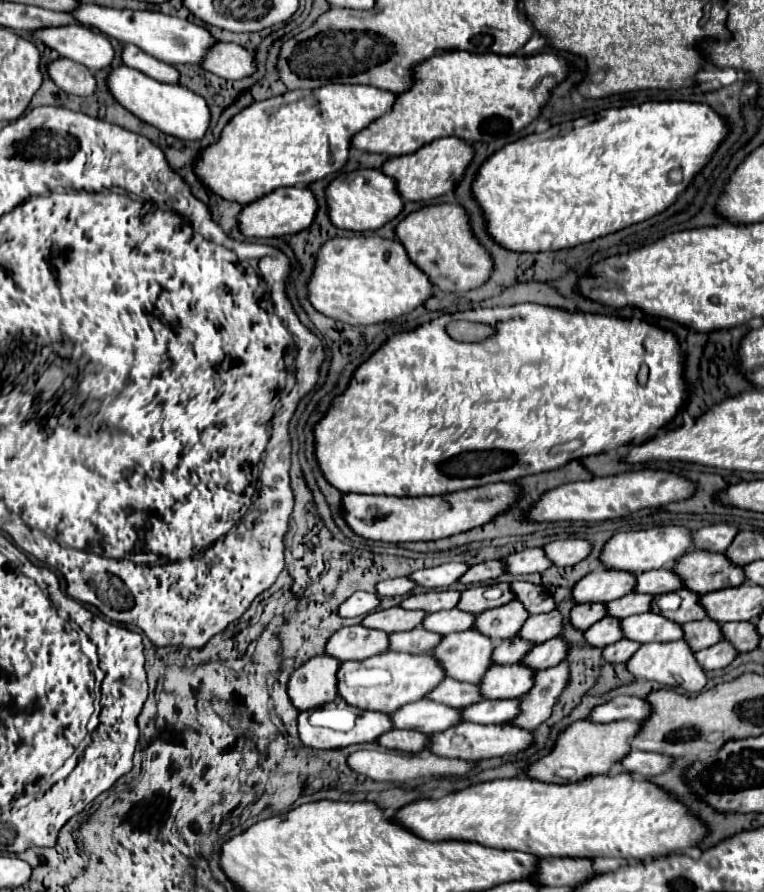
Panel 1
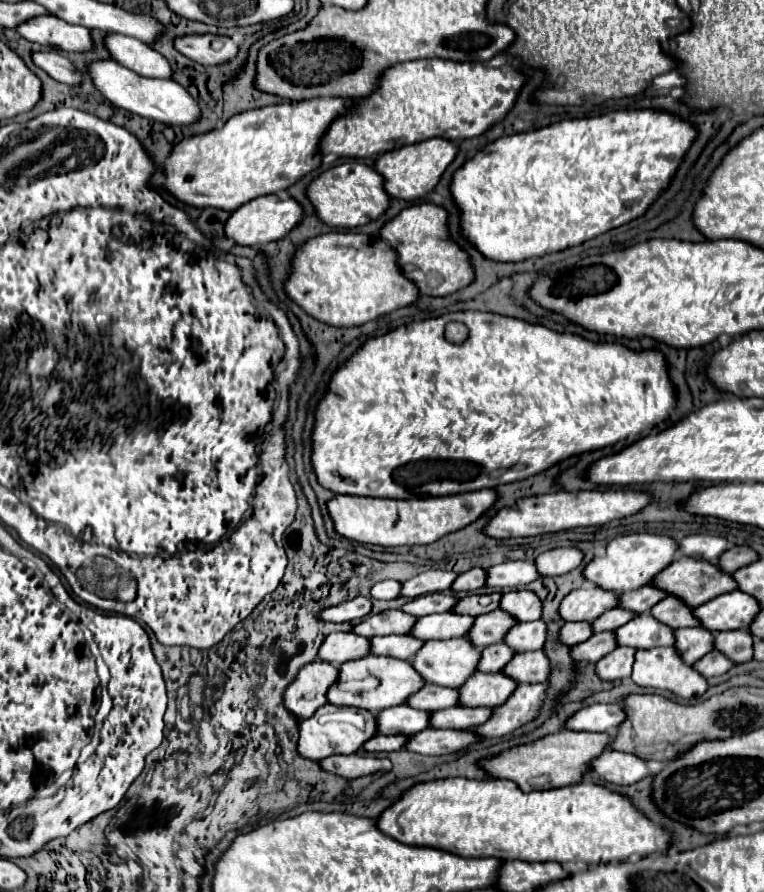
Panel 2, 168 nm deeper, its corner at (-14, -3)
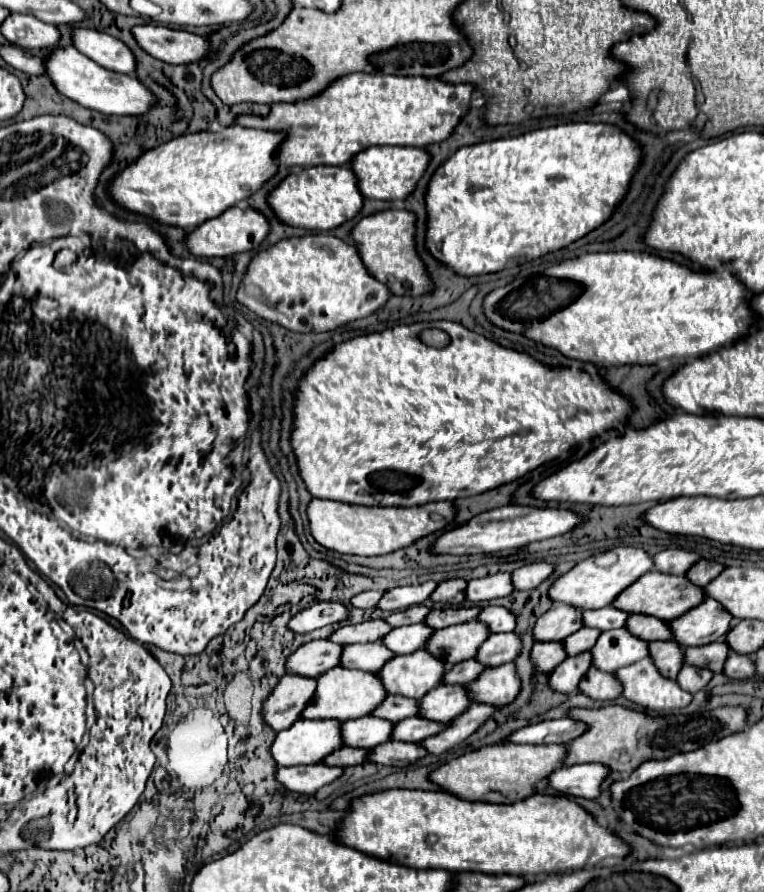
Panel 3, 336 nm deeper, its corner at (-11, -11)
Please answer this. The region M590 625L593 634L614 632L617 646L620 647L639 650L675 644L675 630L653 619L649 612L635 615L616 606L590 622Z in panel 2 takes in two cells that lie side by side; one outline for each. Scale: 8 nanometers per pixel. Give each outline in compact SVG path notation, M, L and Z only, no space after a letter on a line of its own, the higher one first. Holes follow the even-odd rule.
M616 606L616 608L600 615L595 621L590 622L590 625L592 626L593 634L606 631L613 632L613 630L618 629L621 625L628 624L628 621L634 617L636 617L635 613L629 613L628 610L619 609Z
M649 612L636 615L613 632L620 647L639 650L675 644L675 630L653 619Z

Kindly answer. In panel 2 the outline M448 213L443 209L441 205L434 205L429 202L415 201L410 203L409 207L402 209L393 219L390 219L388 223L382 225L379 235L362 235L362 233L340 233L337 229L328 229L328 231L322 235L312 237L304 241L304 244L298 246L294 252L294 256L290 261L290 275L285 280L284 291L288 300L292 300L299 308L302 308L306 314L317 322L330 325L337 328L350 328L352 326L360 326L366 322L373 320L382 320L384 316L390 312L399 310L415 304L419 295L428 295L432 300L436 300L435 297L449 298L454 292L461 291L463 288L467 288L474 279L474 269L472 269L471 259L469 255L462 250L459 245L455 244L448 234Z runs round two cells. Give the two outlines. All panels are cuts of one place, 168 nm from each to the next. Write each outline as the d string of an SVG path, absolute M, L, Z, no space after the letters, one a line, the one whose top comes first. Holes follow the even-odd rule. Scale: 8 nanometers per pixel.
M415 201L415 203L410 203L409 207L402 209L388 223L384 223L379 232L381 240L388 242L392 250L397 253L397 265L404 277L413 281L419 294L428 295L432 300L436 300L435 297L444 297L444 295L449 298L452 293L467 288L467 285L470 285L474 279L474 269L472 269L469 255L455 244L448 234L448 216L447 211L441 205Z
M328 229L328 231L322 235L312 237L304 241L304 244L298 246L294 252L294 256L291 257L290 261L290 275L288 274L288 279L285 280L284 291L288 300L292 300L299 308L302 308L306 314L317 322L330 325L337 328L350 328L352 326L360 326L366 322L371 322L373 320L382 320L384 316L390 312L399 310L400 308L405 308L415 304L415 301L419 297L419 291L414 285L413 281L408 280L402 274L402 270L397 265L397 253L392 250L388 242L381 240L379 235L362 235L362 233L340 233L337 229Z

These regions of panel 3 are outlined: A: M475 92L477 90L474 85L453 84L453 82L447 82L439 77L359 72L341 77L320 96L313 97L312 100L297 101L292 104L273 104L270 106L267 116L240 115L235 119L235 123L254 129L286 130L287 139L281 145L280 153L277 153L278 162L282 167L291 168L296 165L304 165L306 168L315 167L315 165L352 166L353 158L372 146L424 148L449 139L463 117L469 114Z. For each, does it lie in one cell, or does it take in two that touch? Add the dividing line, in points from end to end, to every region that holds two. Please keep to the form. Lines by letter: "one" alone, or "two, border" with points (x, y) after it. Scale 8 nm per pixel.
A: one

